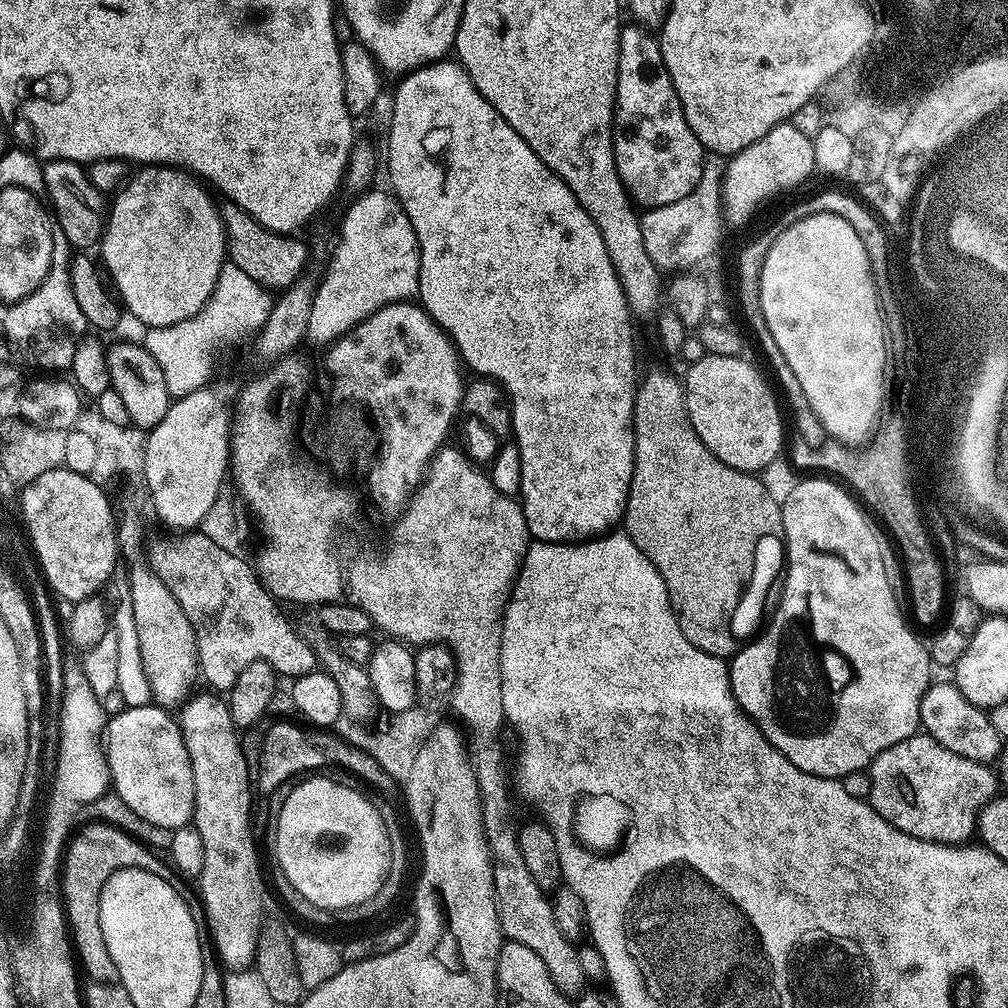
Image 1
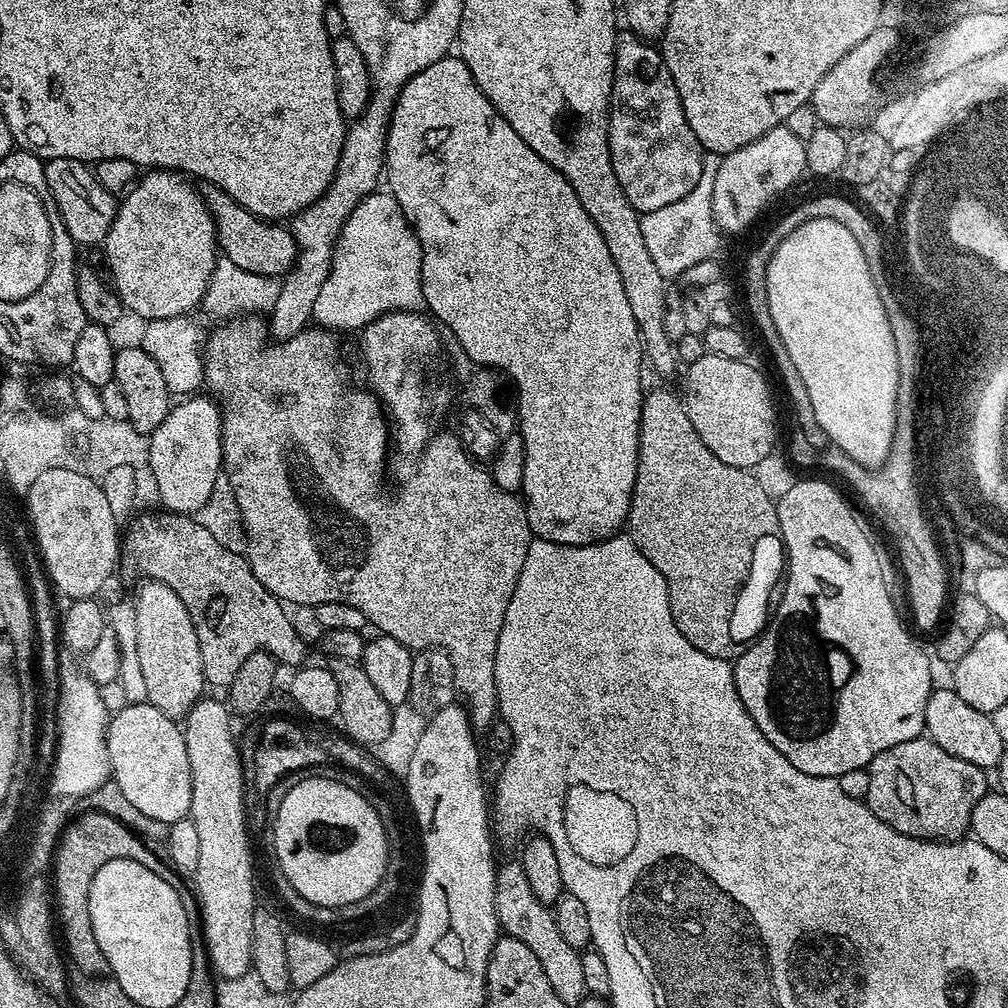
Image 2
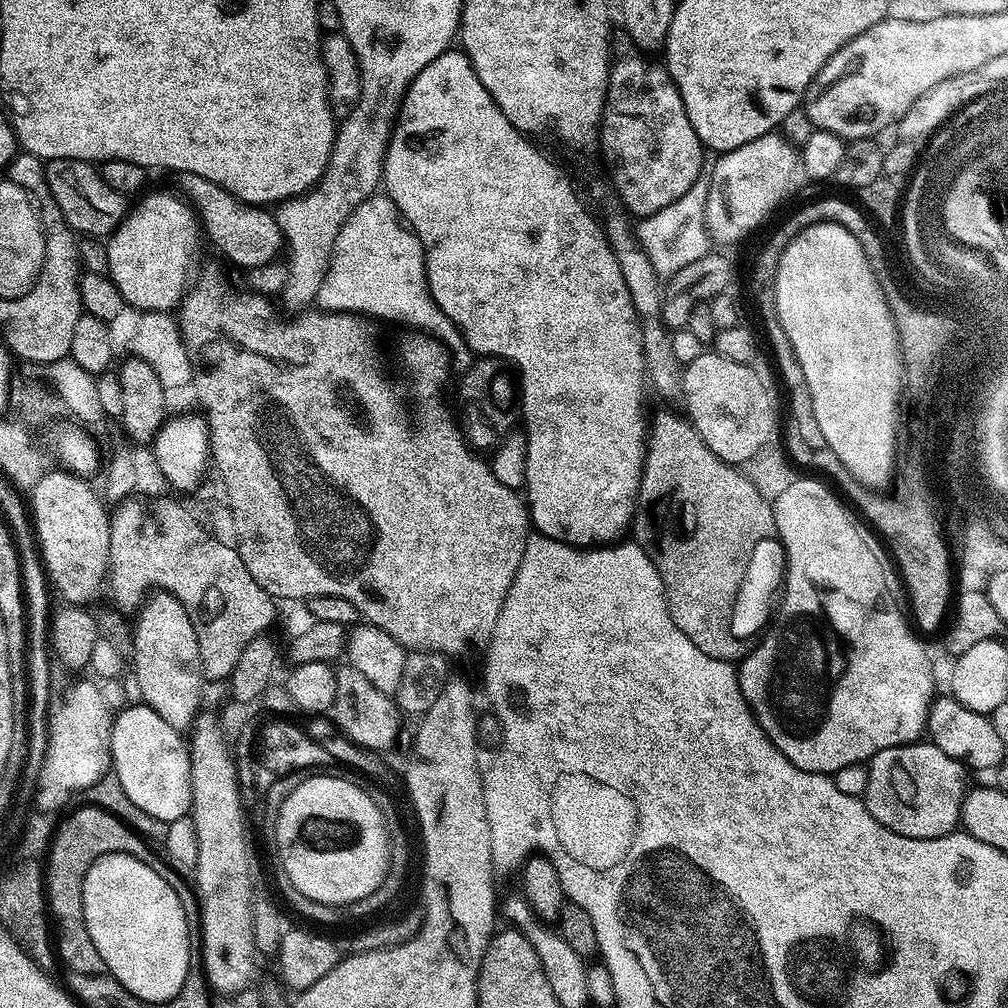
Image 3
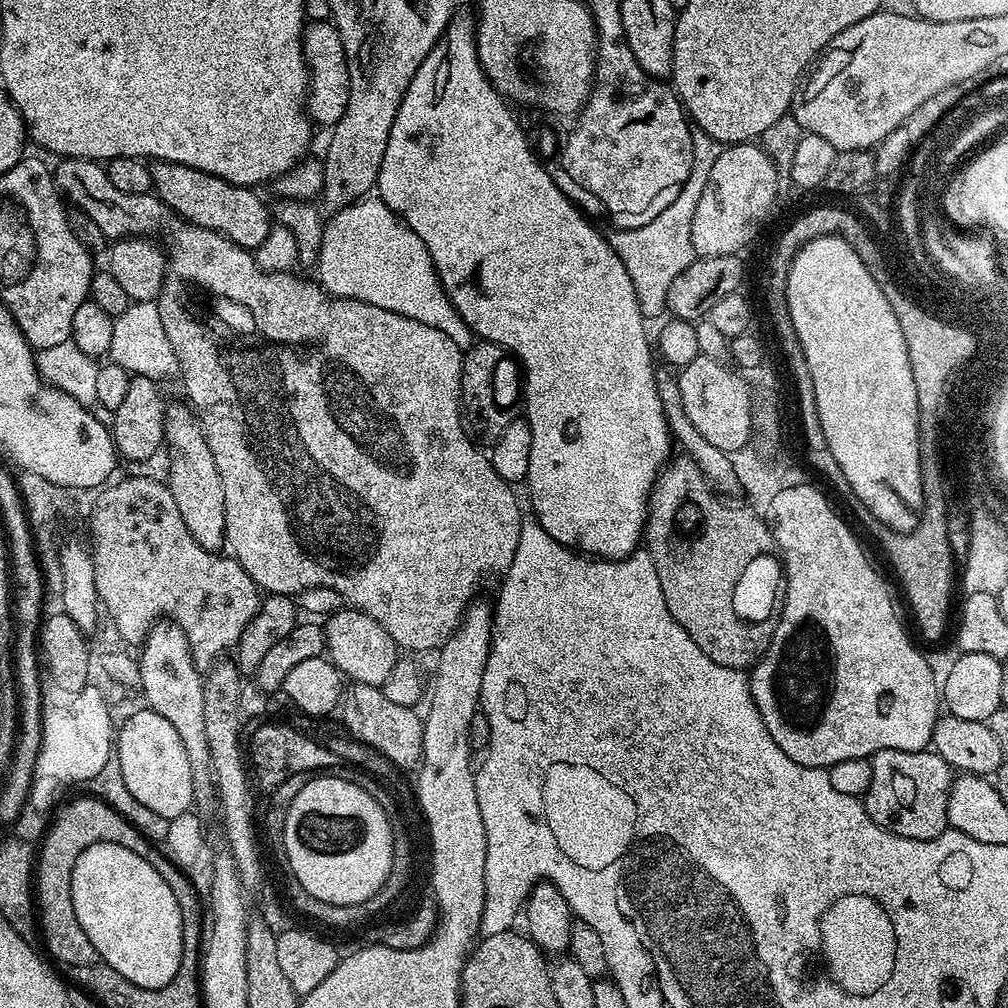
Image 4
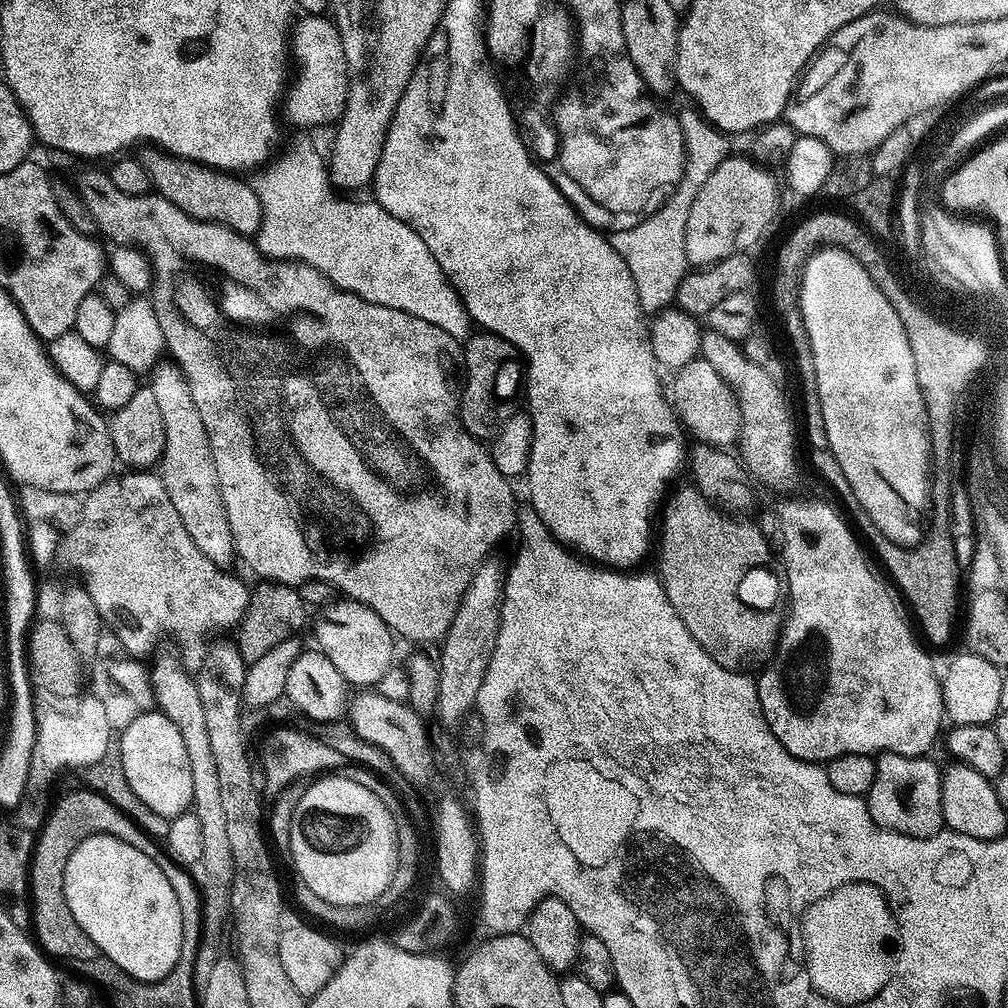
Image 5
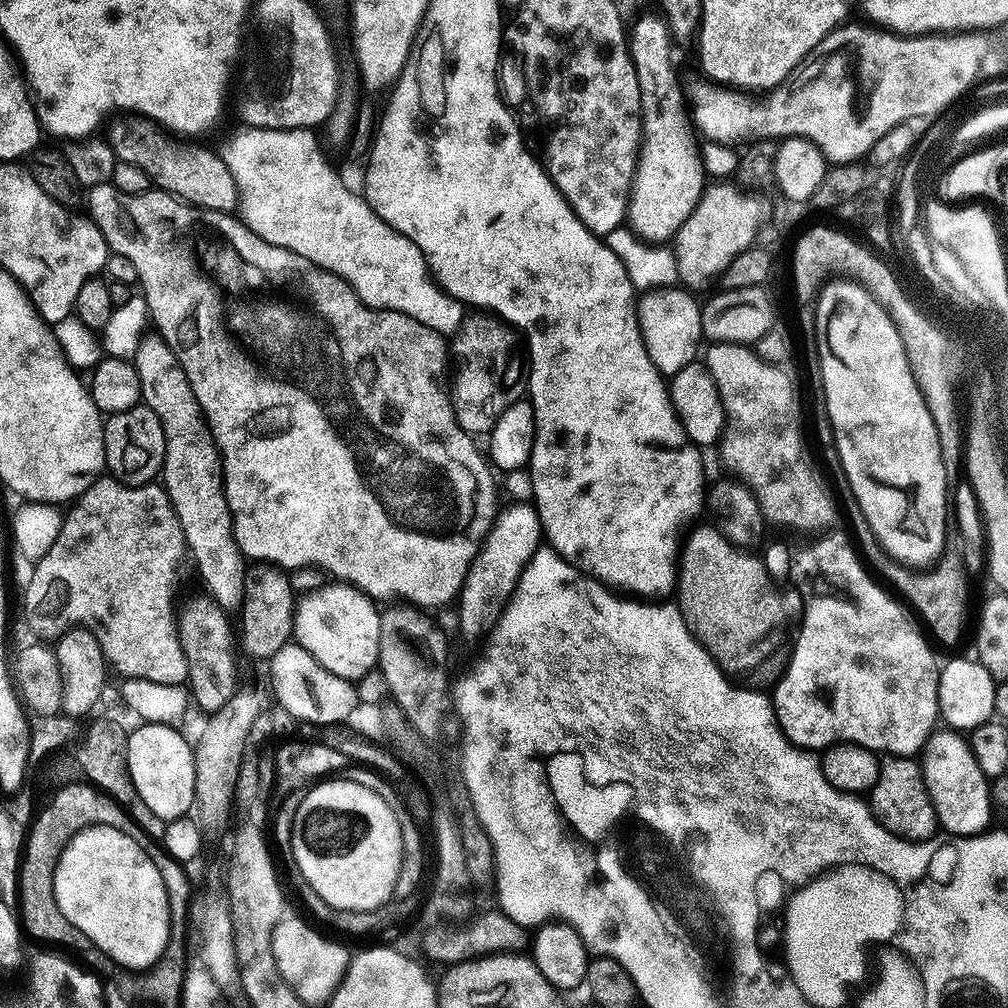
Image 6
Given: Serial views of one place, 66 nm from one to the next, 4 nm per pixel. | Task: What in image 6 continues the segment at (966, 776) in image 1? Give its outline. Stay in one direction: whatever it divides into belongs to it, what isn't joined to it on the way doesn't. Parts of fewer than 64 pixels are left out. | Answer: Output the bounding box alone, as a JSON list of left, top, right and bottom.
[870,756,937,842]

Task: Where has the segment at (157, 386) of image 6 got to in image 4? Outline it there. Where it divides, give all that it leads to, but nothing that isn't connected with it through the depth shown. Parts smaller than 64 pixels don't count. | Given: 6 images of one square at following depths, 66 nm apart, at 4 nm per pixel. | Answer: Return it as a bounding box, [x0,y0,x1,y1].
[164,403,226,553]

